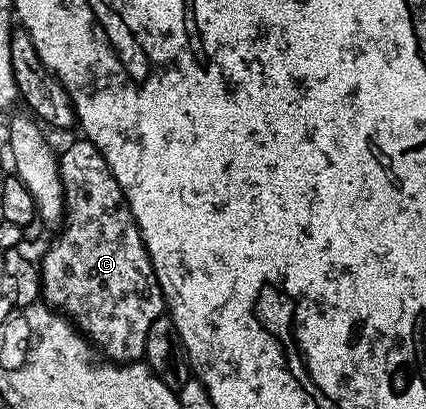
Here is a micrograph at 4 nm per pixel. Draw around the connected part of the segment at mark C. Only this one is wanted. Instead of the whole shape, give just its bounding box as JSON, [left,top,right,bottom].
[40,138,164,364]

